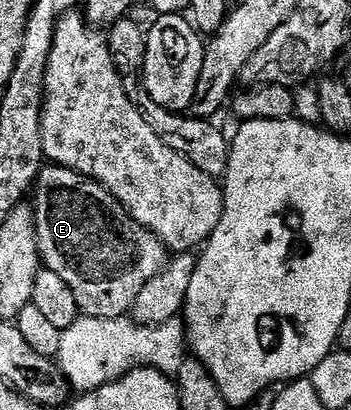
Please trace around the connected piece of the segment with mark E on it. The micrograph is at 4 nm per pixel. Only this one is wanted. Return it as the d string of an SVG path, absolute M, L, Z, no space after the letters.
M55 165L45 166L41 171L40 176L37 177L34 184L34 196L36 195L36 203L34 202L34 210L36 212L36 236L38 237L38 249L40 250L40 257L45 268L52 270L54 273L62 277L66 281L70 290L74 293L74 298L77 302L79 310L85 316L90 318L112 318L118 319L127 316L132 310L132 306L136 303L138 293L142 293L142 289L154 277L158 277L158 273L162 273L162 269L167 265L170 252L161 239L156 236L153 231L147 231L142 225L138 225L138 221L134 221L132 216L128 214L117 199L113 197L110 192L101 185L95 183L93 179L87 179L78 171L71 171L65 167L58 167Z

